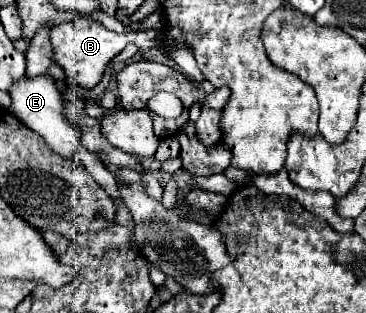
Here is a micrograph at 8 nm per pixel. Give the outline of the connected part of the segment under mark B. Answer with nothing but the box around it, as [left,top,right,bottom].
[50,18,166,88]

